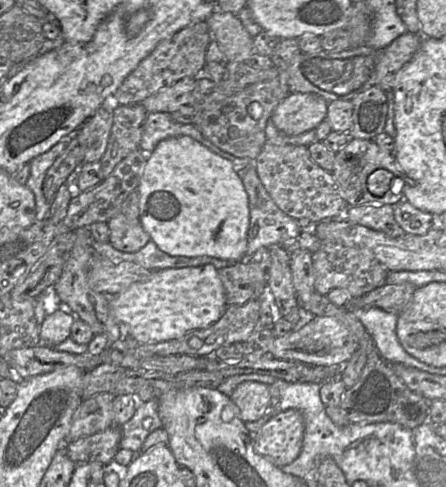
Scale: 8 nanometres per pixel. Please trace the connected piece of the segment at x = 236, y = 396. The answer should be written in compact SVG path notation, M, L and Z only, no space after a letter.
M256 381L239 384L231 395L243 422L254 422L262 418L270 404L269 386Z

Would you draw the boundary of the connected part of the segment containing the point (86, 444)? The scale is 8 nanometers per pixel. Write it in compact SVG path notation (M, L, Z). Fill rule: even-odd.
M114 425L93 435L67 443L67 455L76 464L100 462L109 465L120 449L120 426Z

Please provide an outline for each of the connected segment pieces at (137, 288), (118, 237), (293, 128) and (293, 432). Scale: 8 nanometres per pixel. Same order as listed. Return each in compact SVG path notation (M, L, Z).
M212 264L155 270L146 280L131 284L118 295L109 296L111 313L117 321L128 325L138 344L175 340L190 331L207 328L222 317L227 306L223 283L218 269Z
M120 212L110 218L107 225L109 228L109 244L121 252L137 252L151 241L139 219L129 220Z
M291 93L273 110L271 121L288 136L295 136L316 127L327 116L328 102L314 93Z
M288 409L270 418L255 434L256 451L273 465L282 468L299 456L304 434L300 411Z

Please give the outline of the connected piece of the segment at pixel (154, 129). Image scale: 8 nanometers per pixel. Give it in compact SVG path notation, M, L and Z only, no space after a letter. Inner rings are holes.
M151 112L148 113L144 124L139 149L146 153L148 157L155 149L156 145L169 137L189 136L215 154L229 160L236 173L242 171L248 165L254 165L254 160L250 158L237 158L227 152L222 151L212 142L206 139L197 127L193 124L181 124L173 121L171 113Z

